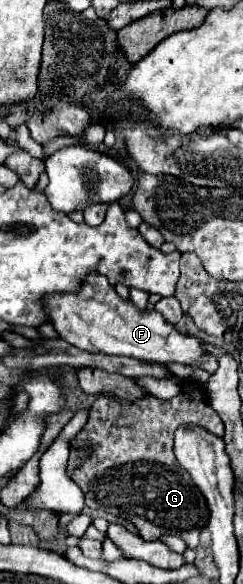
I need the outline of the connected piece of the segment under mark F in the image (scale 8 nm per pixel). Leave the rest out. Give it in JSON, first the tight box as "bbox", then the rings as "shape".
{"bbox":[44,273,208,365],"shape":[[[98,273],[86,275],[76,293],[54,293],[44,297],[44,311],[48,319],[52,319],[58,335],[82,351],[182,365],[196,365],[208,355],[198,337],[180,333],[172,323],[166,323],[158,311],[138,309],[130,299],[122,299],[114,287],[110,287],[110,281]]]}

